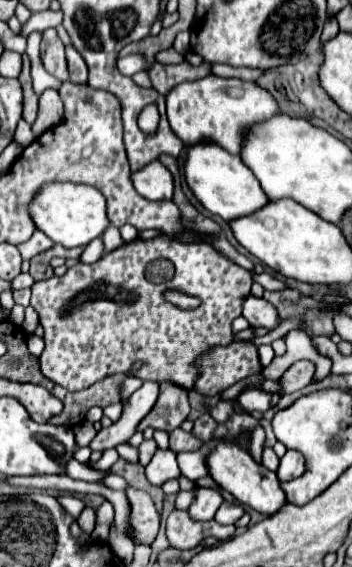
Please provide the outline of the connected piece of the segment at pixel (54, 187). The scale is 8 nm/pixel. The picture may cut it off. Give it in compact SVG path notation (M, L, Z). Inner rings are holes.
M76 183L44 185L44 189L40 189L28 211L32 213L36 229L46 233L54 243L60 243L64 247L88 245L92 239L100 237L104 229L110 225L106 217L106 199L92 185L76 185Z

